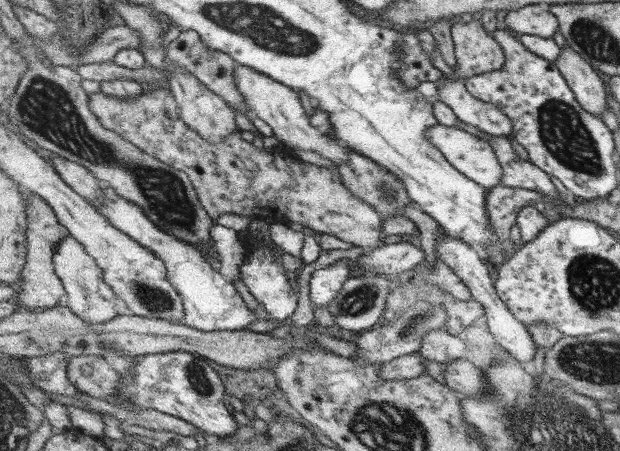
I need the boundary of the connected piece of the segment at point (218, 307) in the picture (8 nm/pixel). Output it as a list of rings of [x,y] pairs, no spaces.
[[[104,185],[104,203],[97,207],[116,229],[129,235],[138,244],[154,251],[166,263],[172,285],[182,294],[185,302],[185,325],[206,332],[242,331],[258,316],[249,308],[237,286],[216,266],[212,265],[194,245],[174,234],[162,231],[138,204],[120,197],[112,186]]]

